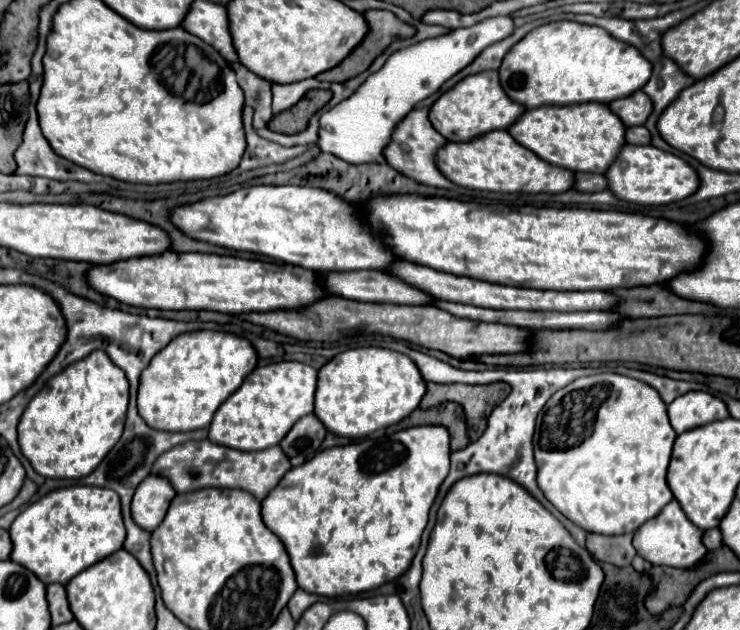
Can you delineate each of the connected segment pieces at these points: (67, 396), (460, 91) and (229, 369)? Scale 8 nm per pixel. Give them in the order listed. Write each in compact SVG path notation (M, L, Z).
M100 349L54 375L28 403L18 423L20 449L34 471L52 479L90 475L124 431L128 387L124 371Z
M482 71L462 79L454 89L446 91L430 109L430 121L448 141L472 141L488 131L508 129L526 109L514 103L498 81L498 71Z
M194 331L194 333L184 333L184 335L178 335L174 337L158 355L156 359L152 359L152 363L144 369L142 377L140 377L140 389L138 389L138 413L144 415L144 421L152 427L160 427L160 431L196 431L196 429L204 429L204 427L210 427L210 421L216 413L216 409L242 385L242 381L252 373L252 369L256 367L258 363L258 353L256 349L252 347L252 343L244 337L238 337L234 333L224 333L224 331Z

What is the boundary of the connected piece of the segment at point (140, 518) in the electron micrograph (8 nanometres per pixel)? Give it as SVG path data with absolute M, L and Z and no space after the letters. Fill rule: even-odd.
M148 475L148 479L140 483L132 499L134 521L146 527L146 531L154 531L162 523L174 495L176 491L168 483L168 479L160 475Z

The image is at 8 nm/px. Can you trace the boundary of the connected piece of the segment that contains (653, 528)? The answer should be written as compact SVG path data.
M672 499L654 519L646 521L636 533L634 533L634 547L640 557L650 561L652 565L666 565L666 567L682 567L688 569L696 565L704 555L706 547L702 543L702 529L696 527L686 513L682 511L680 503Z

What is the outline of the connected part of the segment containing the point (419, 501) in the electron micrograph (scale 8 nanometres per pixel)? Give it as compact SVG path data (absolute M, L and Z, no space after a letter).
M420 425L420 427L410 427L404 431L398 431L394 435L376 435L376 437L366 437L362 441L344 445L344 447L330 447L324 449L320 453L316 453L310 461L306 461L302 467L294 467L288 471L288 475L284 475L284 479L270 491L268 499L262 501L262 517L264 523L268 527L272 527L272 531L280 537L280 541L284 543L288 555L290 555L290 563L296 571L296 581L298 587L308 591L308 593L316 593L322 597L342 597L342 595L358 595L370 589L376 589L388 581L398 579L400 575L404 575L420 547L420 537L422 531L428 523L428 513L430 507L438 495L438 489L442 485L442 481L446 479L450 469L450 435L444 427L440 425Z

